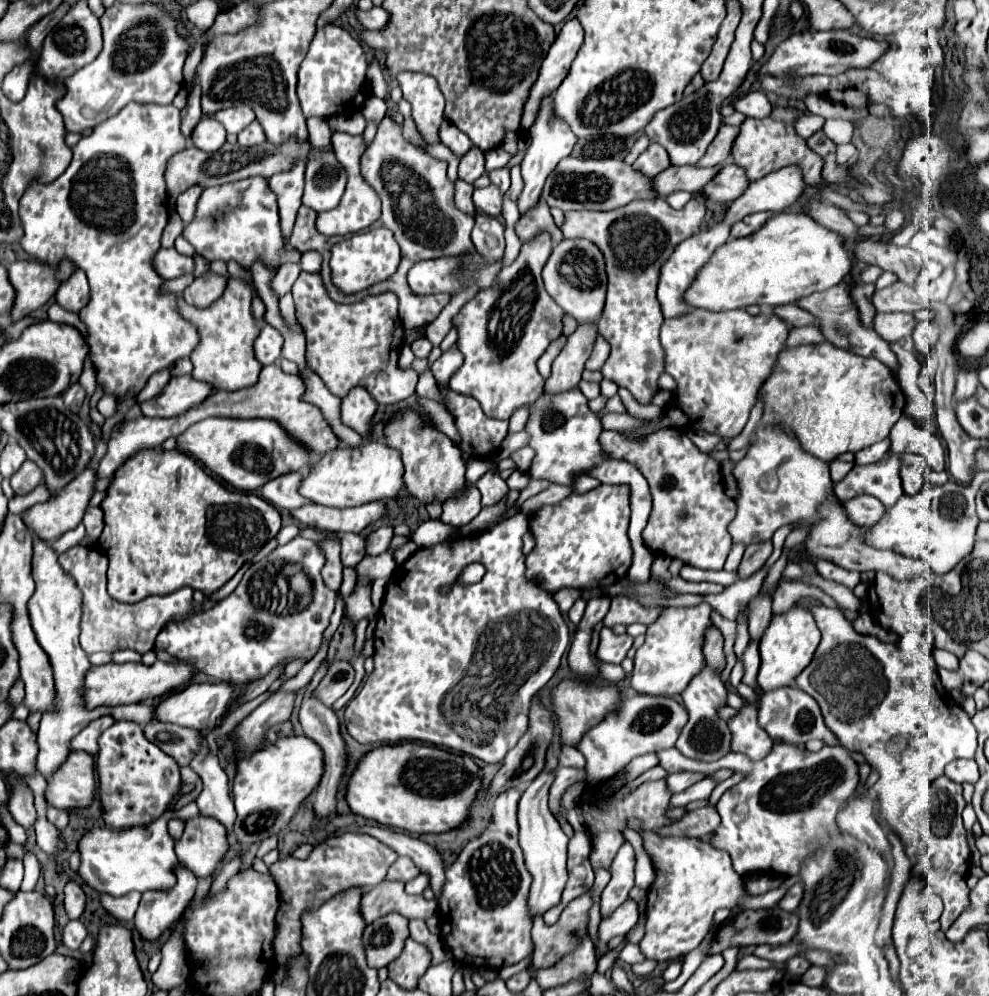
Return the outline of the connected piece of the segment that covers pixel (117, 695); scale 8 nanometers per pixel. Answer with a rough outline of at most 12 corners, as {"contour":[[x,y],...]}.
{"contour":[[110,662],[84,676],[84,706],[144,702],[184,686],[188,662]]}

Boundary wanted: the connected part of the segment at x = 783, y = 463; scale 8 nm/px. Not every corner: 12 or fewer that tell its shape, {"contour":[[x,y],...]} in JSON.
{"contour":[[762,426],[732,472],[746,546],[812,526],[806,554],[912,580],[920,558],[864,546],[828,464]]}

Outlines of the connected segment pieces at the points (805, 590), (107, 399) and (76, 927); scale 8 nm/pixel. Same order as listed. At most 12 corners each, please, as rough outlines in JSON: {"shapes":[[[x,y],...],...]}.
{"shapes":[[[780,580],[772,592],[774,614],[786,612],[812,586],[796,580]],[[102,396],[98,410],[104,418],[116,412],[116,396]],[[68,922],[64,926],[64,944],[78,950],[88,932],[84,924]]]}

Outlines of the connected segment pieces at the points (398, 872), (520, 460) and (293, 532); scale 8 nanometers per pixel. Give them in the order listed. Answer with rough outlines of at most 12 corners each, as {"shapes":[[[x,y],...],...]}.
{"shapes":[[[398,856],[386,878],[400,878],[402,882],[420,874],[410,858]],[[528,446],[510,454],[520,472],[528,472],[532,450]],[[296,524],[284,526],[278,532],[278,542],[286,544],[300,534]]]}

